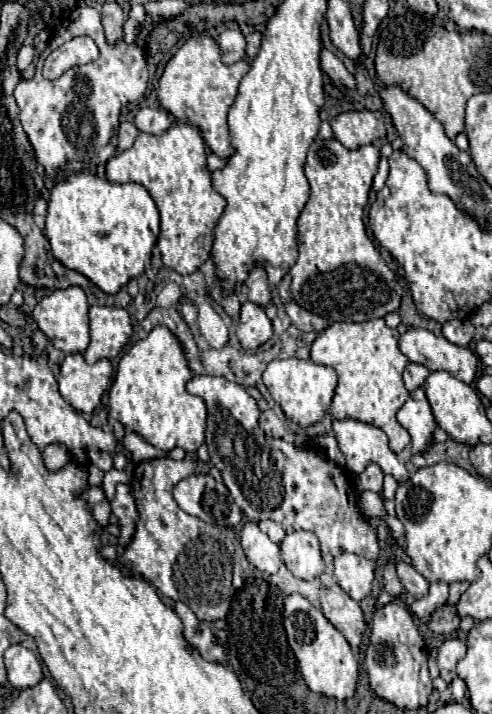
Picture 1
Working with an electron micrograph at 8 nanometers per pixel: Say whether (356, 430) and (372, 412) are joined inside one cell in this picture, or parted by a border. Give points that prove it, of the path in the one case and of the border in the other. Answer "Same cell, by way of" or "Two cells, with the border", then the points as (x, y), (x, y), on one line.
Two cells, with the border (333, 419), (352, 418), (362, 421), (362, 423), (369, 423), (374, 425), (374, 427), (379, 427), (388, 436), (390, 449), (396, 454)

